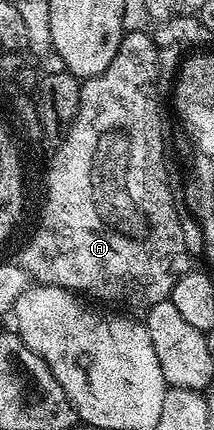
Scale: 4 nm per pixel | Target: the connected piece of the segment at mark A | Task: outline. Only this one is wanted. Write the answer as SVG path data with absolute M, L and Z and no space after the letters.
M145 30L125 32L115 58L111 58L111 66L107 66L107 70L97 76L88 77L81 84L78 112L67 125L69 133L64 133L57 145L62 144L49 160L49 169L46 167L43 172L43 203L47 210L39 215L37 229L19 257L21 269L37 284L58 284L68 292L76 292L105 306L122 304L125 310L147 310L170 299L175 290L175 282L179 282L181 275L191 268L189 248L185 245L185 228L181 225L183 212L179 207L179 196L173 193L173 184L169 181L169 152L165 149L166 126L155 128L159 132L151 134L147 140L151 152L145 148L145 156L139 156L139 142L133 142L139 138L133 134L139 132L139 128L133 128L137 124L119 126L115 120L119 112L125 116L125 112L131 110L145 110L147 122L149 104L158 104L163 100L161 48L149 34Z

